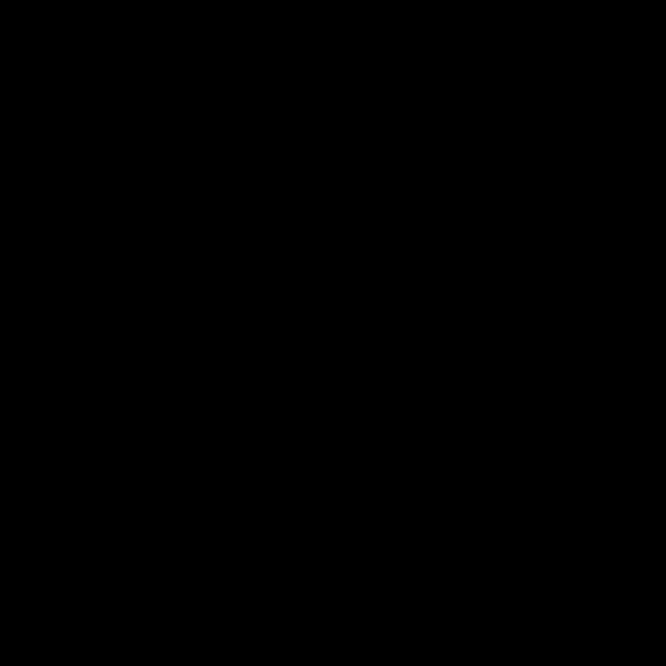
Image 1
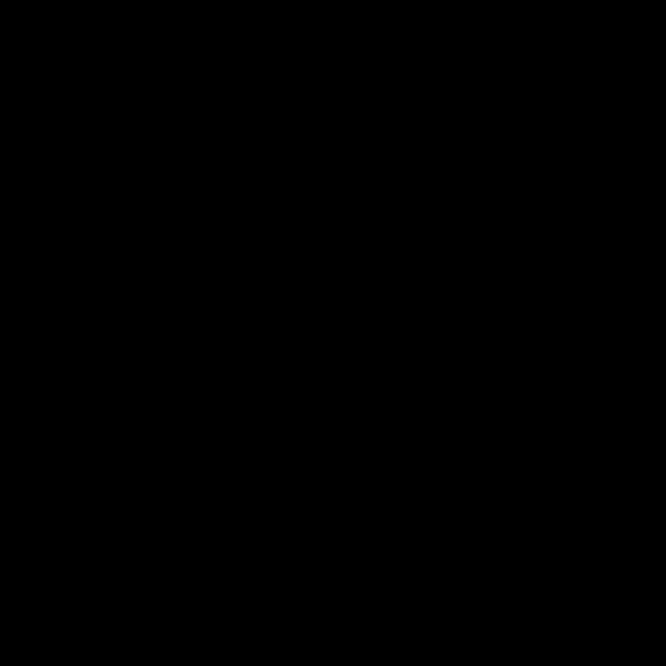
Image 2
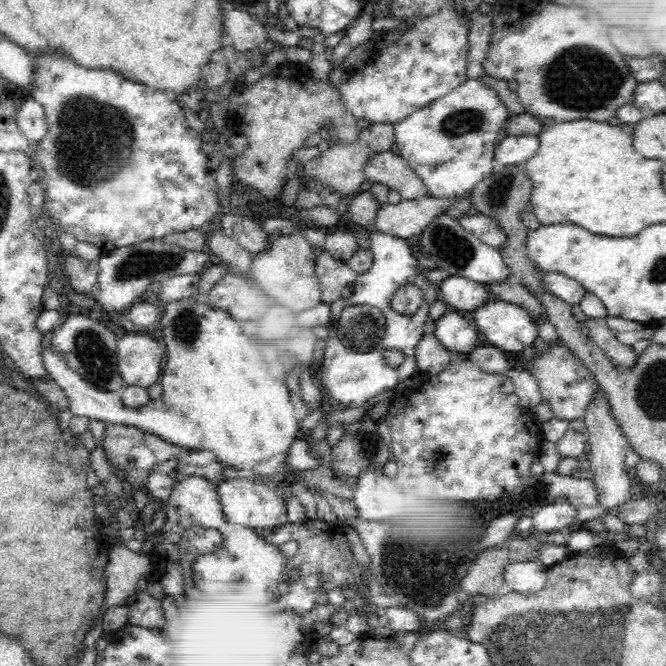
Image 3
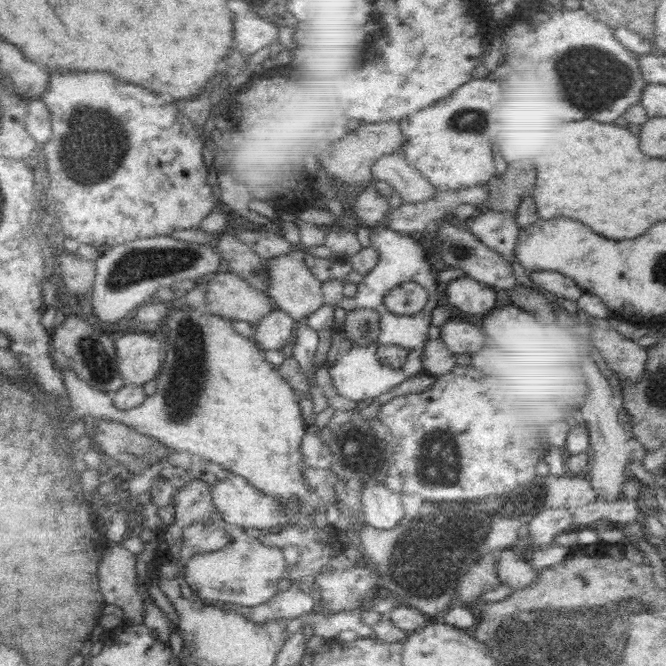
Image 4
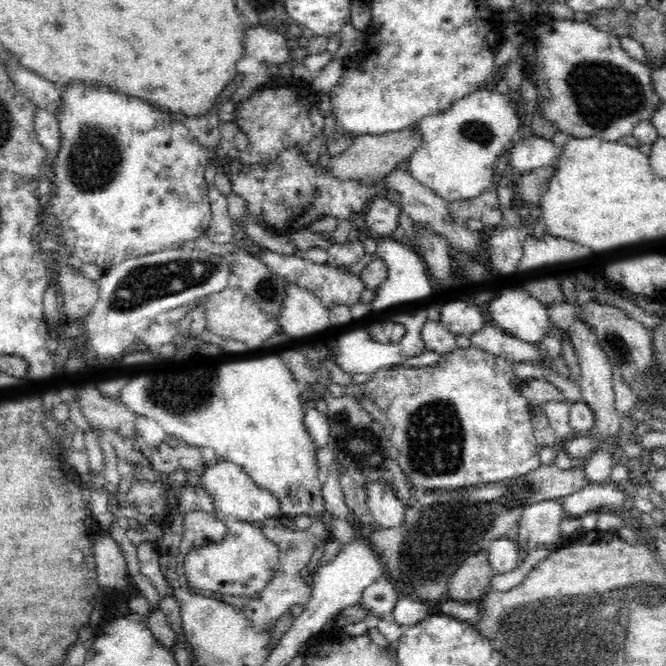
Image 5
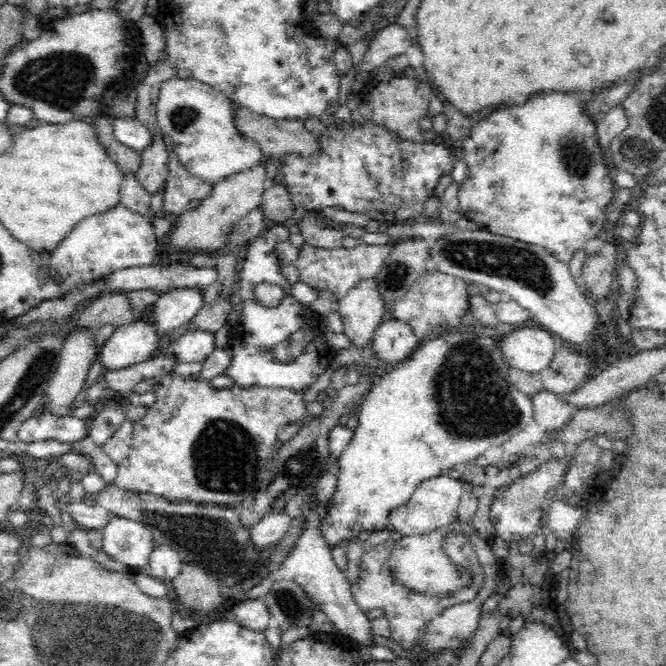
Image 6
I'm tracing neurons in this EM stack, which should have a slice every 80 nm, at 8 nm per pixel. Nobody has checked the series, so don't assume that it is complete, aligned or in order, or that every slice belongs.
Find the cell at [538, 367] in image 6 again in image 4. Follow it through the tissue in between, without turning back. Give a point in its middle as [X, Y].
[140, 355]

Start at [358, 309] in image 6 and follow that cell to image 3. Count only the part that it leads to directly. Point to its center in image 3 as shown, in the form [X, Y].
[288, 273]

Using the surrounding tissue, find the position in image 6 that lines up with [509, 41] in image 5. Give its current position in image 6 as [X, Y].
[158, 31]

